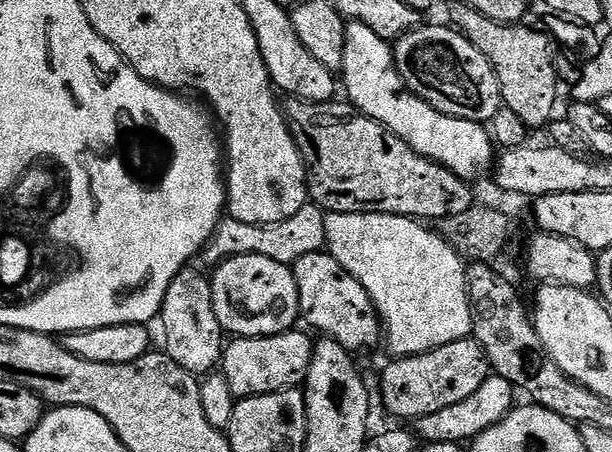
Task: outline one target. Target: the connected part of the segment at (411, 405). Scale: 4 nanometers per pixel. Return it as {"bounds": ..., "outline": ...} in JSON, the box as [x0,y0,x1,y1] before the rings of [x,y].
{"bounds":[381,336,491,423],"outline":[[[472,336],[459,339],[455,343],[447,343],[443,347],[435,347],[426,353],[399,357],[390,362],[381,373],[381,401],[391,416],[402,417],[403,420],[409,421],[405,423],[416,422],[417,418],[423,415],[431,415],[435,411],[443,411],[443,407],[460,403],[475,391],[479,391],[479,387],[483,387],[483,383],[491,375],[487,355],[480,343],[474,341]]]}

